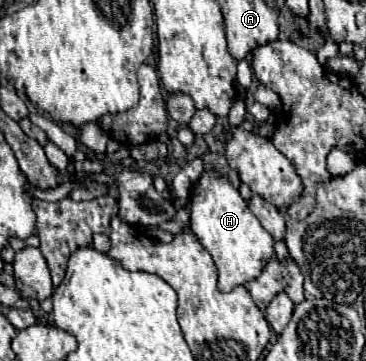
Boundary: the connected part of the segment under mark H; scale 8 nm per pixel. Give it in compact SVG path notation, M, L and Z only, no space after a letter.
M204 170L190 200L190 230L210 252L218 268L218 288L230 292L234 286L254 280L274 256L274 238L262 228L248 202L218 170Z

